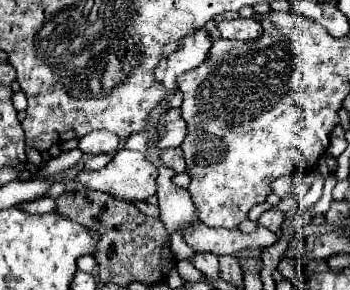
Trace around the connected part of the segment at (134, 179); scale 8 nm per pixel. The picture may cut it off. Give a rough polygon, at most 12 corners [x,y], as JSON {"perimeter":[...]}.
{"perimeter":[[117,151],[99,171],[83,169],[87,189],[137,203],[157,193],[143,153]]}

